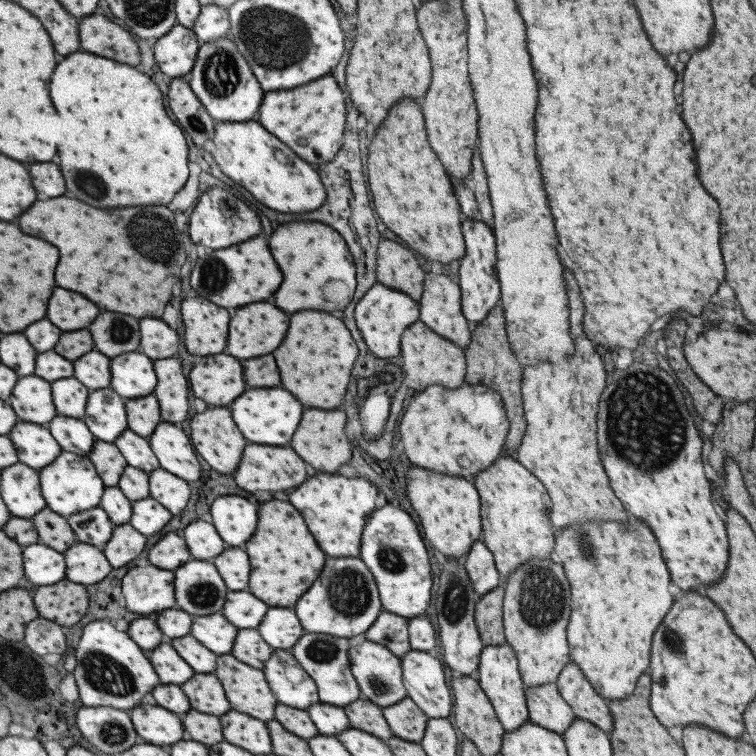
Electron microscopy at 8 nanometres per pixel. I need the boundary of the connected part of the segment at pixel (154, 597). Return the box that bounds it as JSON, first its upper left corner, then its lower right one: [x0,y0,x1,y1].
[121,566,174,617]

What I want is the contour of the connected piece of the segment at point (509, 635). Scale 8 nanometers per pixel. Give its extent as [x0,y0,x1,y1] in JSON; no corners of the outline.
[502,557,570,687]

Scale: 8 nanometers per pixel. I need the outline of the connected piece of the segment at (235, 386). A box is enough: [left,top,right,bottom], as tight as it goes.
[187,356,245,404]

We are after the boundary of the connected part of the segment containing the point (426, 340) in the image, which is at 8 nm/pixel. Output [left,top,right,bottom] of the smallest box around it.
[398,320,464,392]

